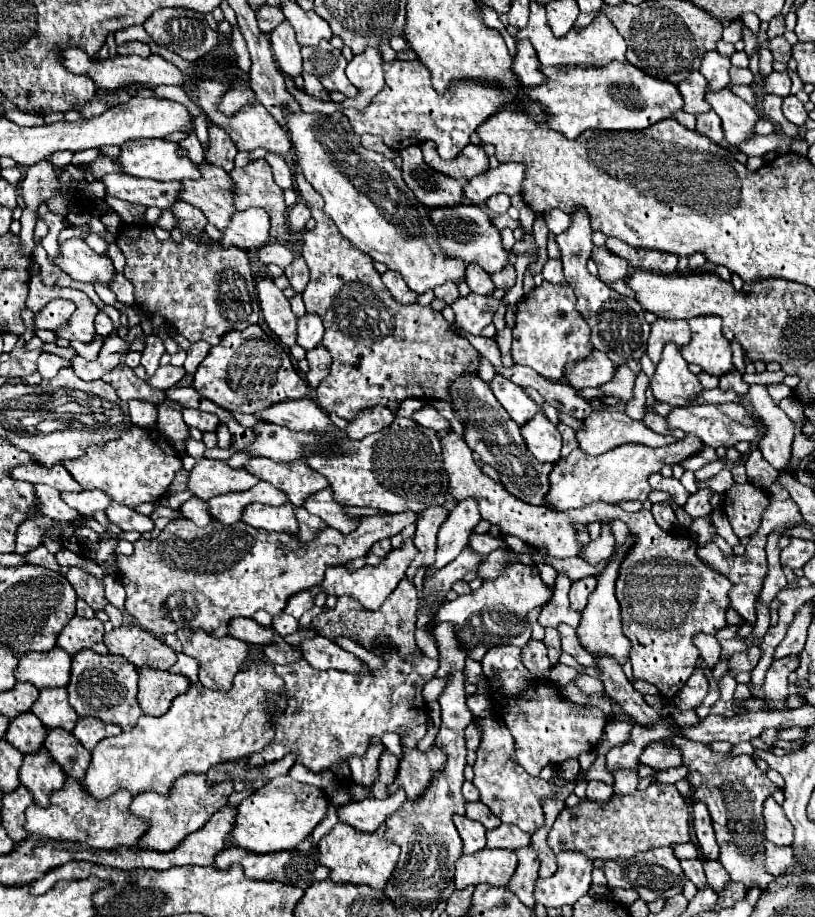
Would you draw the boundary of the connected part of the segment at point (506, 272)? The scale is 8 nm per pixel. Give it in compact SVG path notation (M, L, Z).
M506 265L502 271L494 273L492 275L492 283L496 285L496 289L508 291L516 283L516 271L514 271L514 267L512 265Z

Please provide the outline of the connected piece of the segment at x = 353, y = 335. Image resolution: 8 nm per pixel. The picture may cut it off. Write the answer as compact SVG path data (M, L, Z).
M298 167L296 185L316 219L316 227L304 233L302 257L308 263L310 281L302 299L306 313L322 319L326 329L322 345L332 355L330 373L316 389L318 405L348 421L366 407L388 405L390 401L400 403L406 397L444 399L450 403L450 379L462 375L468 367L476 371L478 351L448 329L440 311L418 303L406 307L394 303L380 273L374 269L374 259L338 235L330 217L322 211L322 197L298 175Z

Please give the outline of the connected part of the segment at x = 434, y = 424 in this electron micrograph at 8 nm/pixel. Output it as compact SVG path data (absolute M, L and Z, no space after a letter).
M424 405L420 411L416 411L416 413L412 415L412 419L414 419L418 425L422 425L422 427L426 427L426 429L432 429L432 431L442 431L442 429L450 427L450 423L448 423L446 419L438 417L438 411L436 411L434 407L430 407L430 405Z

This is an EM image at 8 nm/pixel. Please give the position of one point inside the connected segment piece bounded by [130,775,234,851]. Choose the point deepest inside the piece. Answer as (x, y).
(191, 801)

